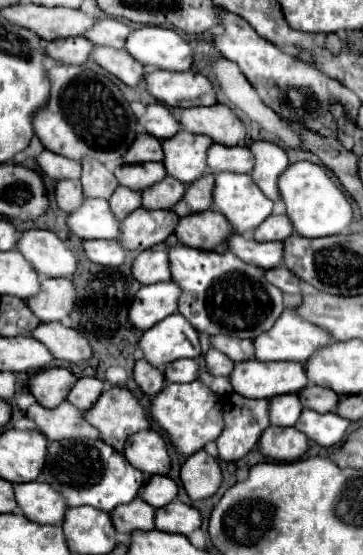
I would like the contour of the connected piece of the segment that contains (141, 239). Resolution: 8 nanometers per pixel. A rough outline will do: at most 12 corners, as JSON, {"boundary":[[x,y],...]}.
{"boundary":[[134,210],[122,222],[126,250],[168,240],[180,222],[172,210]]}

